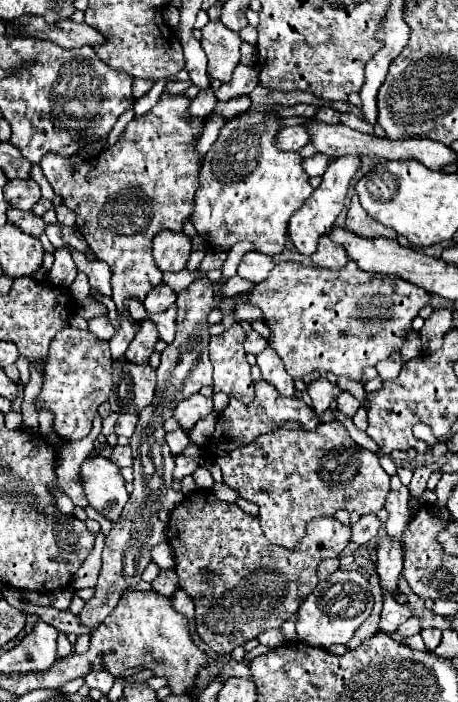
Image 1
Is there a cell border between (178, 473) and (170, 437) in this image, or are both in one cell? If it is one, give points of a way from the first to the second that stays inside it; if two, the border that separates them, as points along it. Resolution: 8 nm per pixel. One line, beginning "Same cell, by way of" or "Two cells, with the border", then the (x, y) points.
Two cells, with the border (175, 457), (179, 455), (191, 442)

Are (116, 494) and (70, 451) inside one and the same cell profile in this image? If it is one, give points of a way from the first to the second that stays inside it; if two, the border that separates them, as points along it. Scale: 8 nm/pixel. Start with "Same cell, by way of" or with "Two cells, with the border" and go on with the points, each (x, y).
Two cells, with the border (88, 458), (82, 463), (80, 469), (80, 483), (84, 488), (84, 493), (87, 497), (87, 500), (89, 501), (90, 507)

